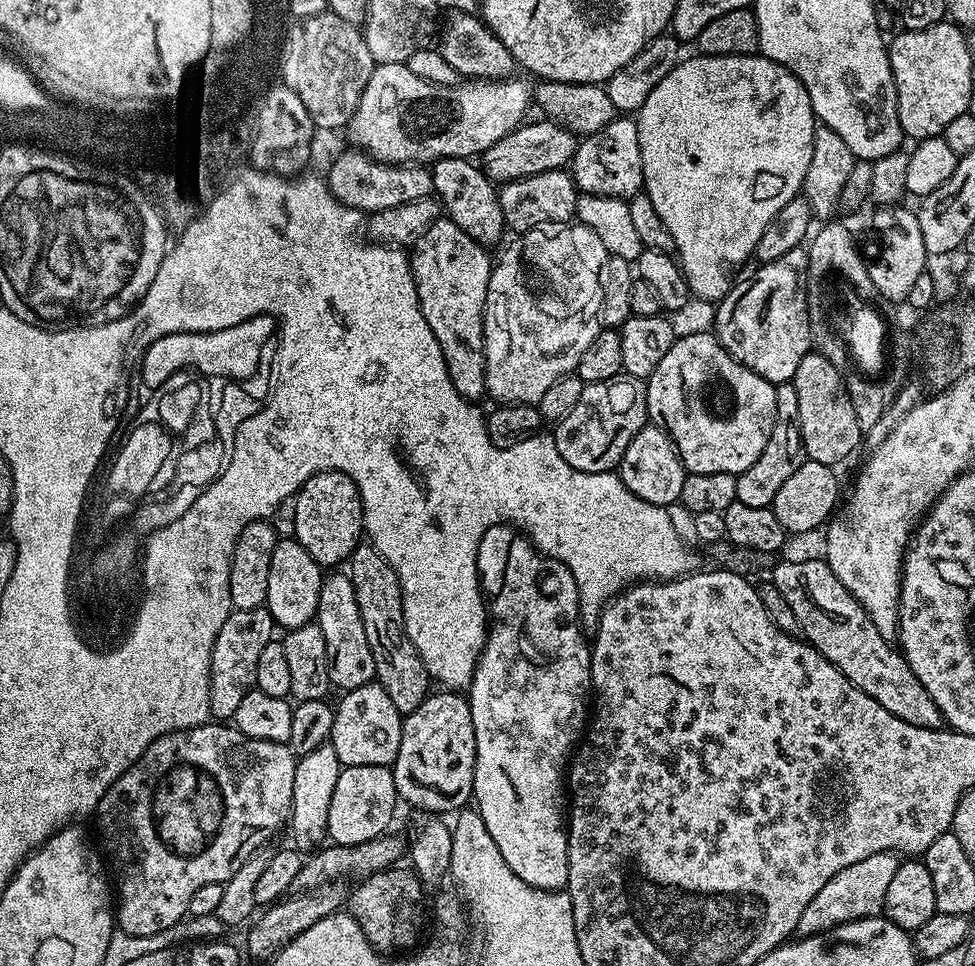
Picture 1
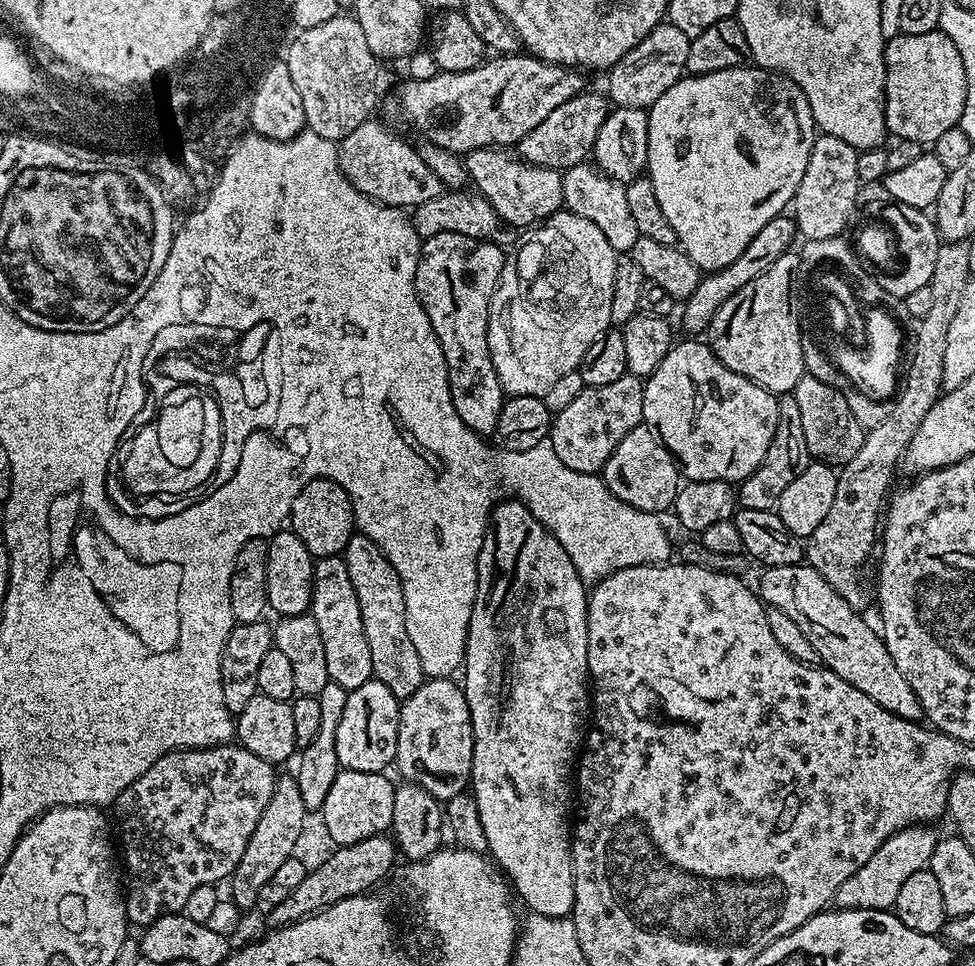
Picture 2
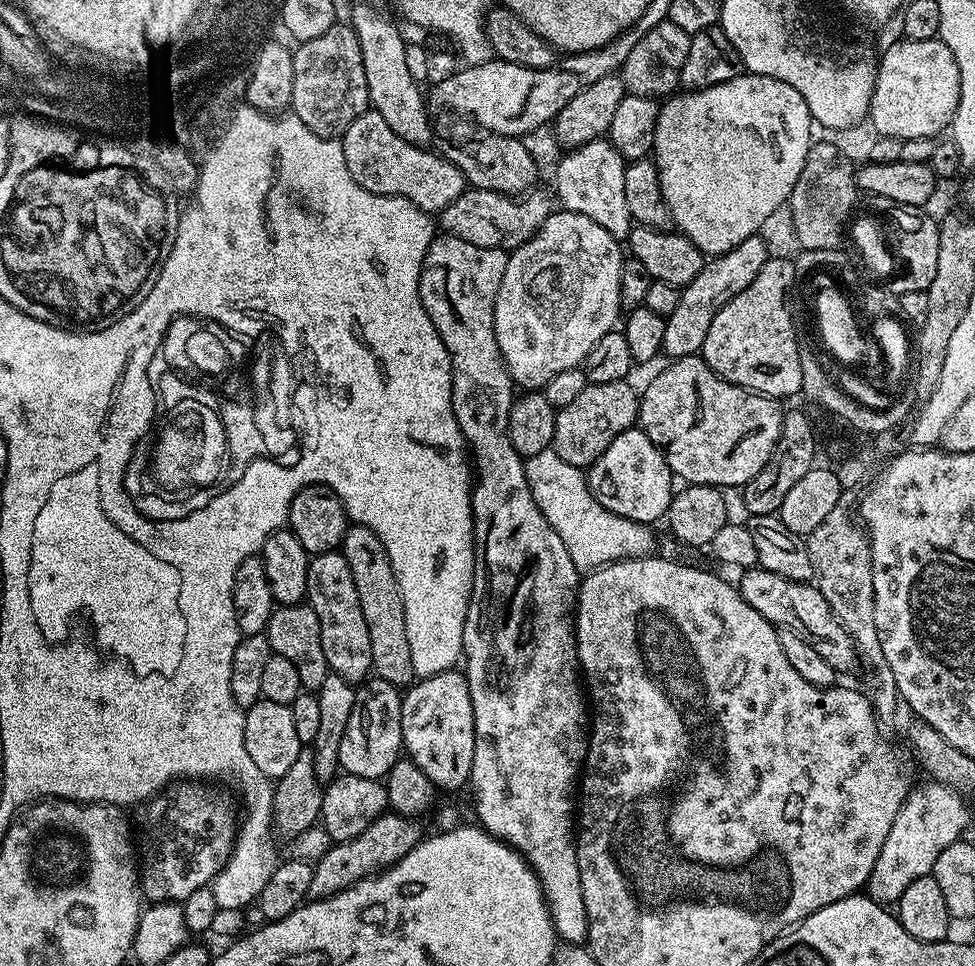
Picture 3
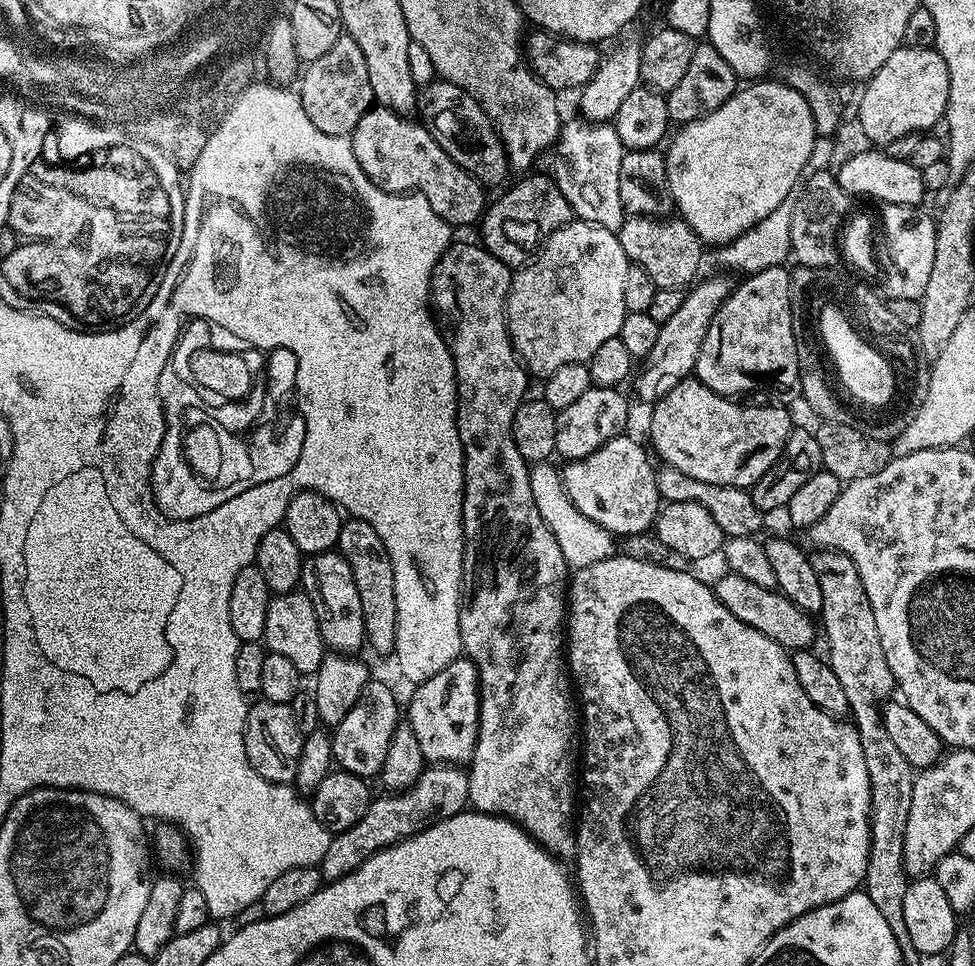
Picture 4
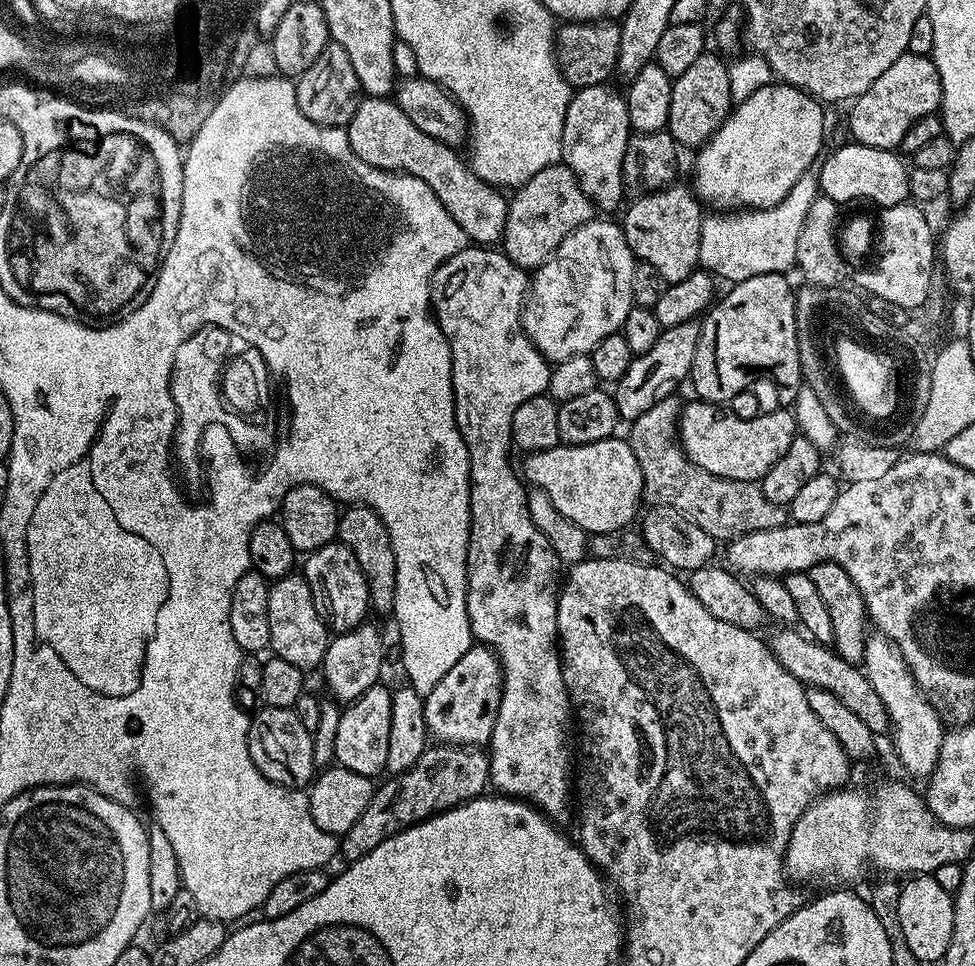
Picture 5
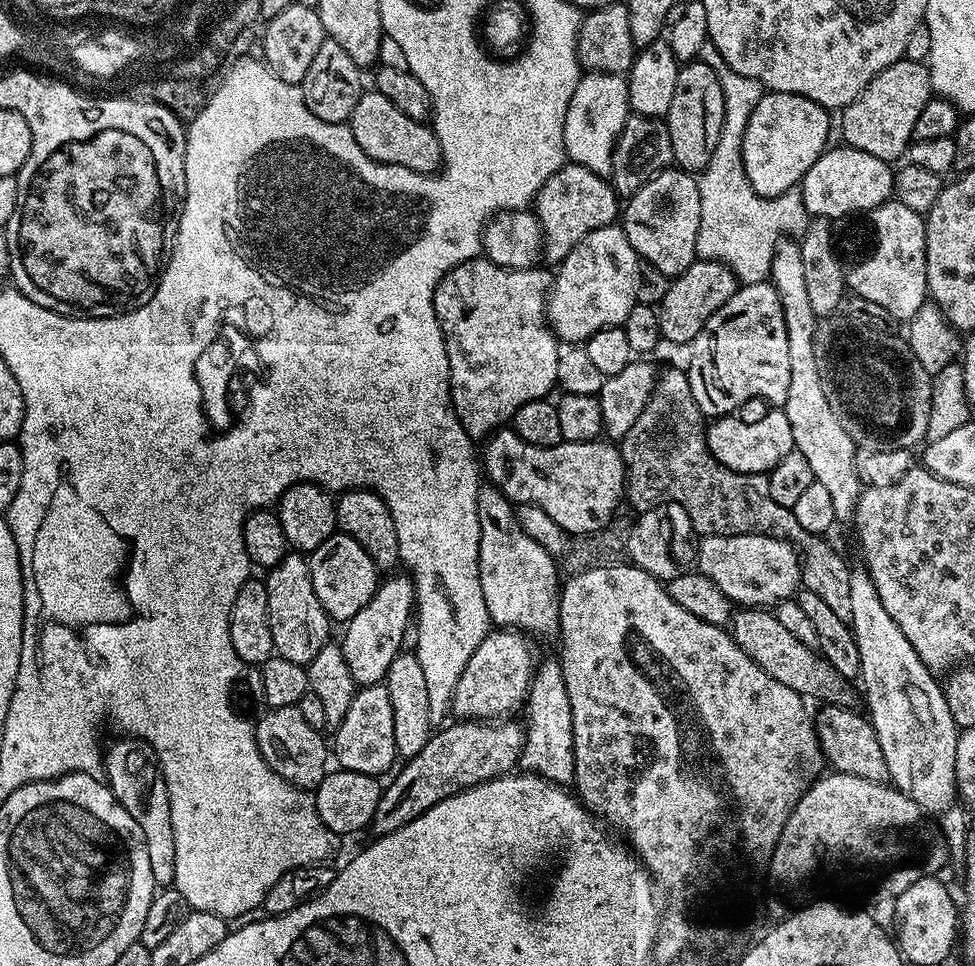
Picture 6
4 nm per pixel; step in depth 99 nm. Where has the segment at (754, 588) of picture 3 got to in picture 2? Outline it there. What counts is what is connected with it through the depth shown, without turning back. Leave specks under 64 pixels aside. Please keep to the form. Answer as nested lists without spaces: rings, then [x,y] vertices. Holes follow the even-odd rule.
[[[799,562],[765,567],[762,572],[758,587],[760,599],[765,605],[782,610],[786,618],[794,618],[794,622],[798,622],[798,630],[810,638],[810,646],[814,646],[823,667],[850,682],[854,690],[862,690],[866,698],[874,698],[878,706],[904,720],[919,721],[924,716],[918,694],[914,694],[902,670],[894,666],[894,658],[890,658],[890,650],[886,650],[883,635],[875,627],[872,629],[863,620],[864,616],[849,606],[818,570],[807,562]]]

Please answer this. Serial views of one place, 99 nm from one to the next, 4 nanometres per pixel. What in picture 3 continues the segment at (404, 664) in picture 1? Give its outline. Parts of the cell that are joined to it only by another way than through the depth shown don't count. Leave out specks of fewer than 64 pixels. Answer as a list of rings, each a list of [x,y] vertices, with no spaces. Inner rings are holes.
[[[352,524],[344,533],[342,551],[354,574],[354,590],[358,590],[358,602],[362,602],[362,614],[366,618],[366,630],[370,630],[370,654],[372,672],[379,679],[397,686],[413,683],[414,673],[410,662],[410,642],[406,639],[406,614],[394,570],[388,561],[380,536],[361,524]]]

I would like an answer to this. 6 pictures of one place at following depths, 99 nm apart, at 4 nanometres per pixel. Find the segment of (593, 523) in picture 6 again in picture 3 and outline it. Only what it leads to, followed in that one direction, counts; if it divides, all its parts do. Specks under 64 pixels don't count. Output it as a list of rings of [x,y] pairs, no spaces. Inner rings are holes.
[[[627,428],[593,462],[586,472],[588,488],[594,499],[616,516],[630,518],[639,524],[655,525],[655,520],[665,519],[674,495],[674,477],[660,448],[650,442],[644,429]]]

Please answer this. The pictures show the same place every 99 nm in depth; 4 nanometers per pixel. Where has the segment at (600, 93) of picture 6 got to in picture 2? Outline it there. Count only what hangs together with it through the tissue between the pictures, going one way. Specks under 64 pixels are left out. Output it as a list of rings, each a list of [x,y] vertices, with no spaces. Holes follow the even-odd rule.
[[[591,163],[576,164],[563,173],[562,194],[564,195],[564,208],[567,211],[594,222],[598,230],[606,237],[606,242],[618,254],[631,253],[636,239],[641,236],[638,226],[634,226],[634,217],[630,215],[630,205],[626,202],[624,185],[610,179],[599,168]]]

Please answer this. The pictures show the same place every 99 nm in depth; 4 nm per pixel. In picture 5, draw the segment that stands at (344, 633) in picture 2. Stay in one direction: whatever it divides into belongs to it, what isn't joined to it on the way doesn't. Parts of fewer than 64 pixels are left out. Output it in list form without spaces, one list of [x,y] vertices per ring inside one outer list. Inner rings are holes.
[[[333,542],[318,550],[307,553],[302,560],[302,575],[310,586],[310,594],[314,594],[314,607],[318,609],[318,618],[333,633],[354,631],[365,623],[369,615],[368,587],[366,574],[362,574],[362,566],[358,566],[358,558],[350,554],[345,544]]]

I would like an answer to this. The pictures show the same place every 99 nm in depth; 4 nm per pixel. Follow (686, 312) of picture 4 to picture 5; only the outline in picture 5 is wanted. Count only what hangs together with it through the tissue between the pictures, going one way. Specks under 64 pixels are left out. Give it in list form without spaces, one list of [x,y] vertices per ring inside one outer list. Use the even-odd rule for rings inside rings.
[[[691,320],[682,326],[663,329],[658,342],[654,342],[654,346],[646,350],[646,354],[633,359],[630,370],[626,370],[626,374],[622,374],[622,378],[614,384],[614,399],[621,421],[631,422],[638,419],[646,414],[646,410],[650,410],[650,406],[673,395],[677,391],[676,384],[683,380],[685,383],[689,379],[699,341],[700,324]]]

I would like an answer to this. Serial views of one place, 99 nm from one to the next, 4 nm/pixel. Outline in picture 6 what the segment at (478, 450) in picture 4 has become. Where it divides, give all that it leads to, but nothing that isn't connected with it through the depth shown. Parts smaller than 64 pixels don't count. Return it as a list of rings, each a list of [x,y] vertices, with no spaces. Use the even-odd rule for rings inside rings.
[[[487,258],[466,260],[460,263],[457,268],[450,268],[436,281],[436,293],[432,301],[436,317],[440,323],[440,329],[444,335],[444,345],[448,355],[448,387],[452,389],[452,405],[456,411],[456,417],[462,422],[466,434],[473,438],[487,438],[493,432],[503,429],[511,421],[512,416],[526,402],[543,400],[549,395],[551,388],[557,387],[556,375],[558,374],[558,354],[561,345],[556,339],[556,333],[546,323],[546,305],[548,294],[554,279],[553,273],[547,267],[537,266],[535,268],[503,268]],[[484,486],[477,491],[476,494],[476,513],[478,514],[478,526],[480,527],[480,549],[478,550],[478,570],[480,571],[480,581],[482,582],[482,598],[486,602],[486,610],[488,611],[488,619],[493,625],[499,626],[504,630],[515,630],[525,634],[531,634],[533,637],[544,636],[547,632],[555,633],[560,626],[560,588],[558,580],[556,584],[556,568],[558,572],[557,561],[550,553],[544,549],[543,543],[539,539],[536,540],[520,525],[520,520],[516,517],[517,509],[512,501],[505,498],[501,494],[500,489],[491,486]],[[559,659],[539,661],[532,684],[528,688],[526,703],[523,705],[524,745],[520,751],[519,767],[551,780],[553,784],[568,786],[576,775],[574,758],[574,730],[570,714],[570,694],[566,694],[564,675],[560,673]]]

